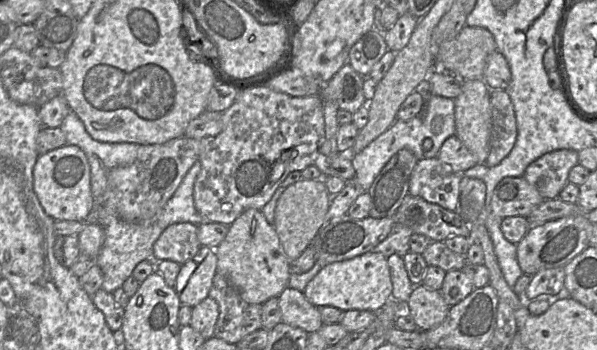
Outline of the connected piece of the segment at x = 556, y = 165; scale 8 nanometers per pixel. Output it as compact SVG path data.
M560 149L544 154L532 162L523 177L546 199L559 196L568 183L570 170L578 164L578 151Z

